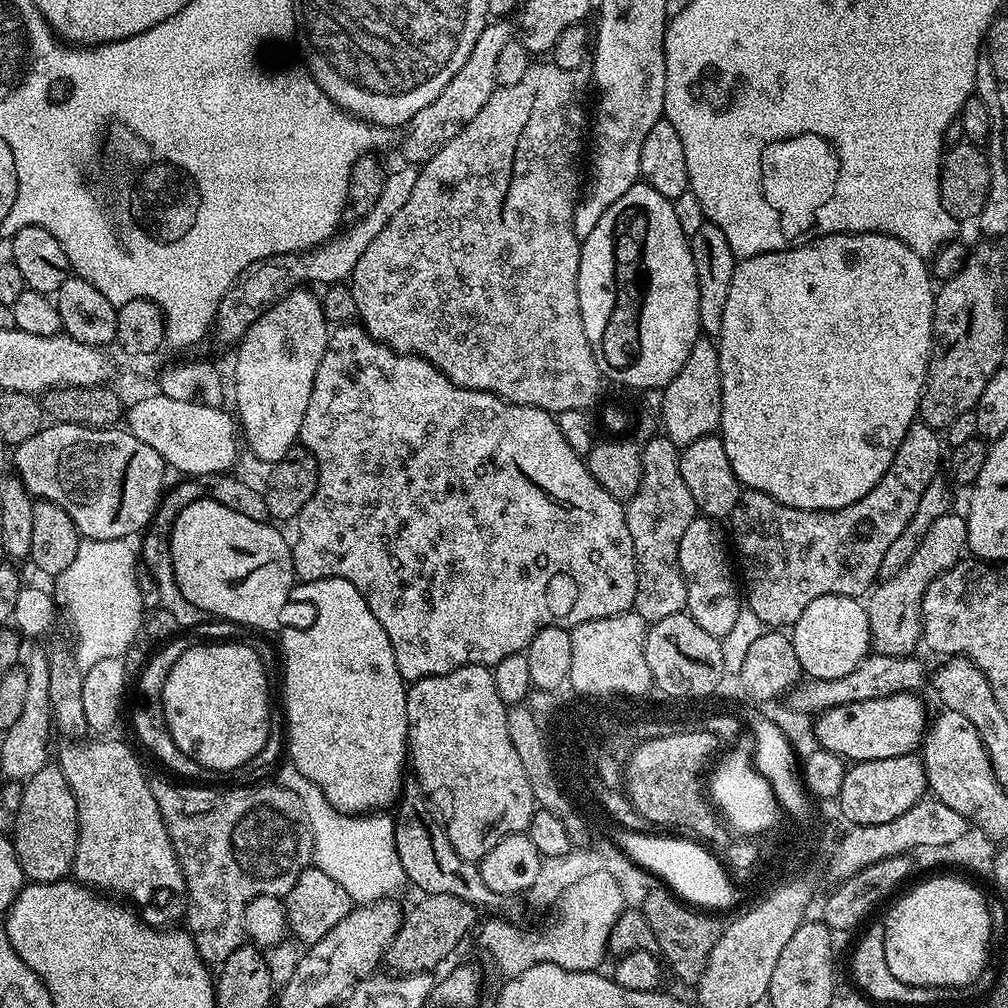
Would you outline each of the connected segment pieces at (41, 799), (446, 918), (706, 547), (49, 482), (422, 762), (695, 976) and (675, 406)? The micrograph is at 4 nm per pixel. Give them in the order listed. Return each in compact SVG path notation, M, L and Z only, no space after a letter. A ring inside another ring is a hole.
M52 762L42 770L38 770L38 774L23 781L23 785L22 807L18 809L16 830L11 833L10 839L16 848L18 862L24 871L25 881L34 884L53 884L55 880L65 879L73 871L76 862L76 847L80 833L76 799L72 793L70 782L66 780L66 774L62 774L62 770Z
M434 894L433 896L425 895L424 900L420 900L411 909L407 909L404 921L400 924L398 934L394 942L390 942L388 952L384 955L383 963L389 964L389 969L395 970L400 974L410 972L431 973L432 968L436 968L463 940L469 935L473 926L478 923L478 909L470 902L462 902L462 898L454 898L454 894Z
M697 515L696 519L690 522L690 526L686 526L686 534L682 534L678 550L680 569L684 575L688 595L686 611L694 618L694 622L698 622L698 626L702 626L702 630L706 630L706 634L717 638L730 634L742 607L742 588L734 571L733 561L732 564L728 561L730 544L726 539L725 529L723 532L720 527L717 521Z
M52 422L41 428L34 438L28 438L26 442L22 442L21 444L17 445L13 451L15 452L15 473L18 477L20 477L20 480L26 486L28 492L37 499L48 500L52 504L58 505L59 508L66 510L68 515L70 515L71 521L74 522L76 526L76 531L79 532L83 539L114 541L130 538L132 537L131 535L136 532L137 534L141 533L155 517L156 508L160 504L160 498L162 497L166 488L164 478L166 474L168 474L168 468L161 455L158 454L156 450L151 449L146 442L141 442L138 440L138 438L134 438L132 432L128 431L126 428L121 428L121 430L119 428L121 427L112 426L101 429L72 423Z
M464 664L460 668L450 670L446 674L427 676L421 680L411 681L406 698L406 714L408 715L408 754L410 768L414 771L414 778L420 784L425 801L438 813L438 819L444 825L444 832L450 838L450 846L464 860L480 861L483 856L490 854L502 838L513 836L516 832L527 833L530 826L530 818L536 813L537 802L530 790L530 778L526 778L526 770L522 770L522 758L518 758L518 750L514 750L514 742L510 742L510 730L508 729L509 705L498 698L498 686L494 686L492 668L482 664Z
M658 886L653 892L644 896L642 911L646 922L650 922L650 930L656 939L655 947L659 955L672 967L672 972L688 986L694 986L700 980L702 970L710 958L710 950L714 950L716 939L720 937L721 925L711 920L711 915L681 902L667 887Z
M712 338L694 342L694 350L682 362L682 370L662 389L664 401L658 413L663 435L677 446L698 442L698 438L713 435L719 429L722 414L722 374L720 349ZM708 339L708 340L707 340Z

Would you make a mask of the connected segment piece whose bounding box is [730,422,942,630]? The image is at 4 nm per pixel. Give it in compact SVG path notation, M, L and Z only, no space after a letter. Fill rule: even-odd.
M923 422L911 424L890 462L886 474L882 474L879 482L865 496L858 498L858 502L850 502L850 506L845 508L833 508L831 510L795 508L778 502L773 496L765 492L759 492L753 488L744 488L730 517L730 523L732 523L730 540L734 545L735 555L736 552L740 555L738 568L742 573L742 588L746 593L746 606L750 610L754 610L754 614L758 614L758 618L762 618L762 622L769 629L784 630L796 624L798 618L802 618L802 610L806 610L806 606L810 606L810 602L814 602L814 598L822 598L823 596L855 596L860 598L871 592L877 581L881 579L880 567L882 566L882 558L886 558L886 550L890 550L890 545L898 539L898 534L902 534L902 530L906 530L906 522L910 522L910 518L914 518L914 510L918 510L918 502L922 502L922 494L926 494L926 486L930 486L930 482L937 479L939 472L936 471L940 468L940 444L942 448L942 436L937 429L931 428L929 424Z

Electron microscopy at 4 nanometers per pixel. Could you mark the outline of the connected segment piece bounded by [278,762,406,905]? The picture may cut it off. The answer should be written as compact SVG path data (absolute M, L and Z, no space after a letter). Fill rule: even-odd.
M290 762L279 765L280 777L278 783L281 788L298 794L308 818L308 829L312 831L312 859L315 867L322 870L322 874L330 874L346 894L357 905L372 904L375 900L387 900L395 897L400 887L405 887L402 862L398 858L396 849L396 821L388 814L349 814L339 812Z

